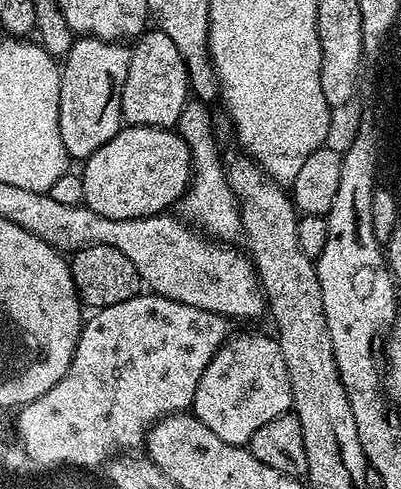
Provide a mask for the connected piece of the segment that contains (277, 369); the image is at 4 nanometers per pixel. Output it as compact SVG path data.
M263 339L253 344L251 351L227 350L220 349L203 371L195 390L193 414L221 441L247 445L261 425L292 410L291 382L278 342Z

